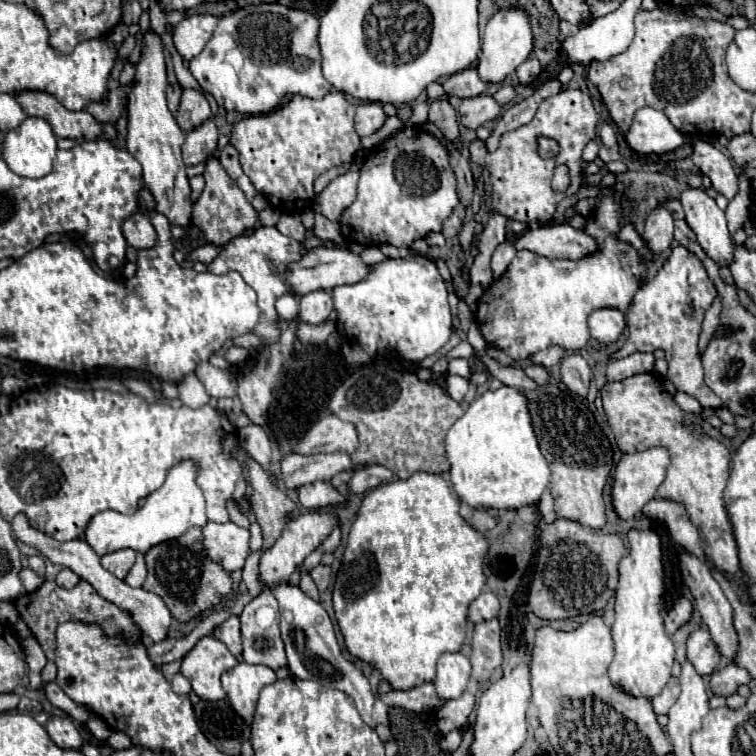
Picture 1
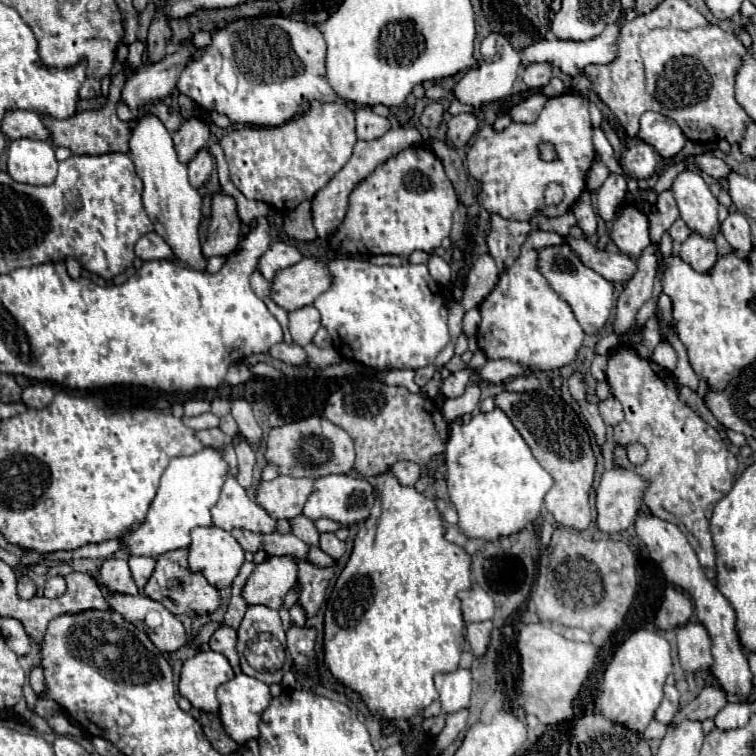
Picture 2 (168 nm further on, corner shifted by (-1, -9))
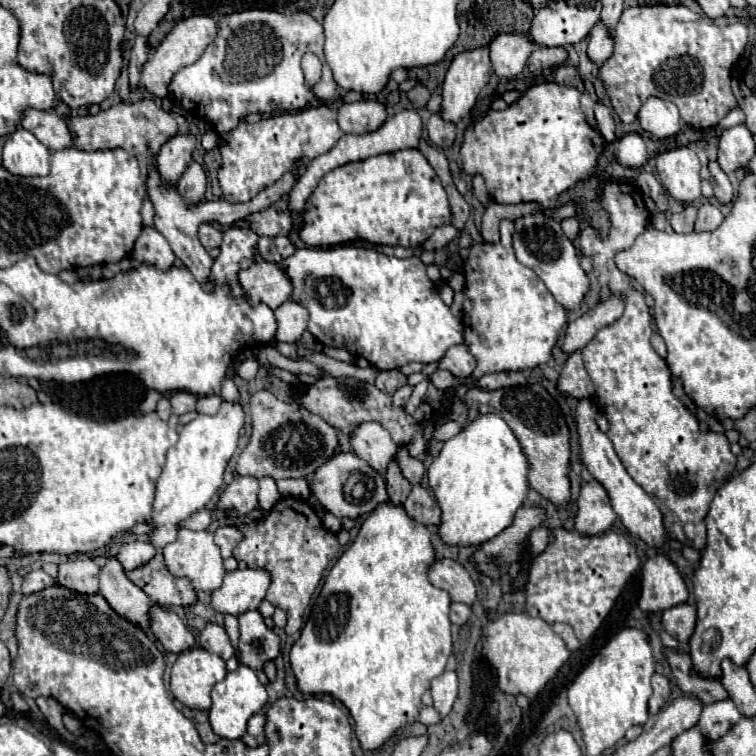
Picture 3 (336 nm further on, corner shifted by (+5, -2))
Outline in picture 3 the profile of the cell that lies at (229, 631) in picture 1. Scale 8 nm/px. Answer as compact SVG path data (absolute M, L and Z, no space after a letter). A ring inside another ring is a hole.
M208 624L208 626L200 632L198 642L200 642L200 646L202 646L204 650L218 654L222 660L228 660L228 658L234 656L234 648L232 648L232 644L230 644L230 638L228 638L226 630L224 630L222 626L218 626L218 624Z

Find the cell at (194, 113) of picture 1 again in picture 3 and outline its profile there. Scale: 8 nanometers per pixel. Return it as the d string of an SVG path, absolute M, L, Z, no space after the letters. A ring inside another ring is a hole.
M176 134L160 148L156 162L158 162L160 180L164 184L176 186L178 178L182 176L188 162L192 160L194 146L196 146L196 140L192 134Z

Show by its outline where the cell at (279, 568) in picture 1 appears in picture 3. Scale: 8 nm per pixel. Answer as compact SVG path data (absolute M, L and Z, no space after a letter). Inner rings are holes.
M234 570L224 576L218 590L212 592L212 608L220 614L240 616L248 610L256 610L270 586L270 574L266 570Z

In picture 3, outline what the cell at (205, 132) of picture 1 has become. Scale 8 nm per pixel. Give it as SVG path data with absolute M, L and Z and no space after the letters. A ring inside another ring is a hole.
M192 162L186 172L182 174L182 178L176 184L178 194L182 196L182 200L188 204L188 208L192 208L194 204L198 204L204 194L206 194L206 174L204 168L198 162Z

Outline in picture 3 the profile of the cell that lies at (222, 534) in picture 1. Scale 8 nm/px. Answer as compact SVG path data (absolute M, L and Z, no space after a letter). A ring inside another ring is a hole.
M182 528L178 532L178 538L172 542L172 544L166 544L162 548L162 556L164 556L164 564L166 568L170 570L170 574L178 576L178 578L188 578L192 588L196 592L204 590L204 592L214 592L220 584L222 584L222 578L226 574L224 566L222 566L222 556L220 556L220 548L214 544L212 540L214 536L206 530L202 532L192 532L192 530L186 530Z

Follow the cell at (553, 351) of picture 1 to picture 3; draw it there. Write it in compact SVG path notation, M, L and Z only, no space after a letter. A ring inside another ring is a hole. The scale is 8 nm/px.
M456 344L454 348L448 348L440 360L440 368L452 372L458 378L468 378L474 366L476 366L476 360L464 344Z

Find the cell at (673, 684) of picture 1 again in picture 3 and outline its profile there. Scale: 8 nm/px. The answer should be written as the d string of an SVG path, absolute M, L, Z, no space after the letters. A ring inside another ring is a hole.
M654 674L652 676L652 696L650 696L650 702L648 702L648 710L650 714L656 714L668 700L670 700L670 682L664 674Z

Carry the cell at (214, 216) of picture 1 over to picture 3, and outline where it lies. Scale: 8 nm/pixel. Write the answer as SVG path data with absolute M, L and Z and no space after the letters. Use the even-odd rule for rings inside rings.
M202 224L198 228L198 238L200 238L202 246L206 250L210 250L210 248L216 248L216 246L222 244L222 230L214 224Z

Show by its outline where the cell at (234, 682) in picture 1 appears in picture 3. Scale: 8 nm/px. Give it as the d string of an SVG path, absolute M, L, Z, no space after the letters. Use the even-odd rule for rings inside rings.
M240 664L234 672L228 672L222 682L212 688L212 708L210 708L210 726L216 736L226 740L238 740L246 732L246 722L252 714L260 712L266 706L266 688L258 682L254 670L246 664Z

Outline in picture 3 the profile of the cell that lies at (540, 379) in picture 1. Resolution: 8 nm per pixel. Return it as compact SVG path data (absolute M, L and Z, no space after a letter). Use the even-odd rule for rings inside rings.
M496 372L496 374L486 374L478 380L478 388L482 390L498 390L498 388L510 388L524 384L526 378L522 372Z

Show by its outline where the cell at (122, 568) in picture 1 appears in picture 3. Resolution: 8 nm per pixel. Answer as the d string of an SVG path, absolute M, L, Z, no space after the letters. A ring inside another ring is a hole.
M108 560L108 564L102 568L100 594L114 608L114 612L126 616L126 620L138 624L138 628L144 632L150 630L150 608L154 602L126 578L118 560Z

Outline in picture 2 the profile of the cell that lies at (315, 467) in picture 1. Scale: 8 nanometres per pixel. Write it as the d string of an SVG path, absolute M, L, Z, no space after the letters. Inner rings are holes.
M278 475L274 481L260 483L256 501L274 519L294 519L302 513L302 507L312 491L314 481L314 477Z

